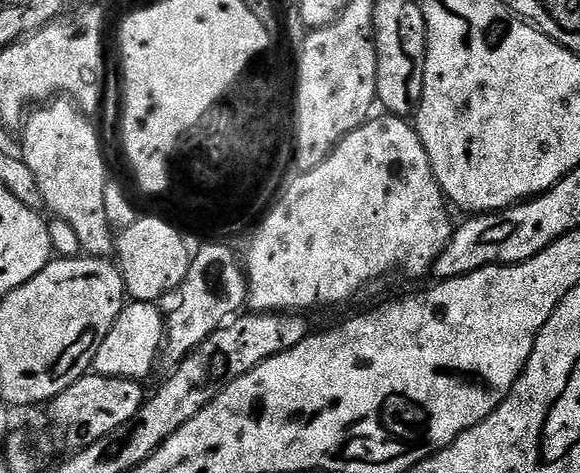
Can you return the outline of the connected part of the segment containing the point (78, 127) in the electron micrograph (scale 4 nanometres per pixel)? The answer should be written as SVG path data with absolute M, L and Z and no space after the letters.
M57 97L38 106L24 120L19 157L39 185L42 204L75 229L82 252L89 257L109 257L115 251L115 231L109 225L105 204L105 155L89 119L92 118L69 97Z

